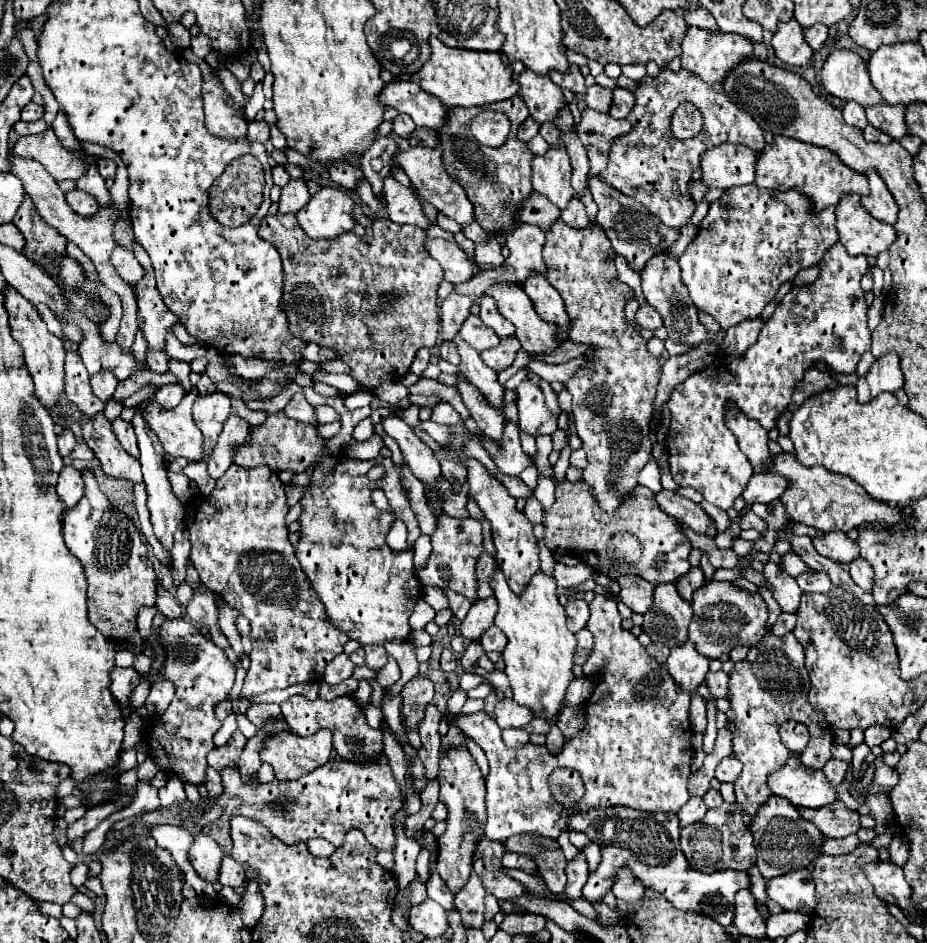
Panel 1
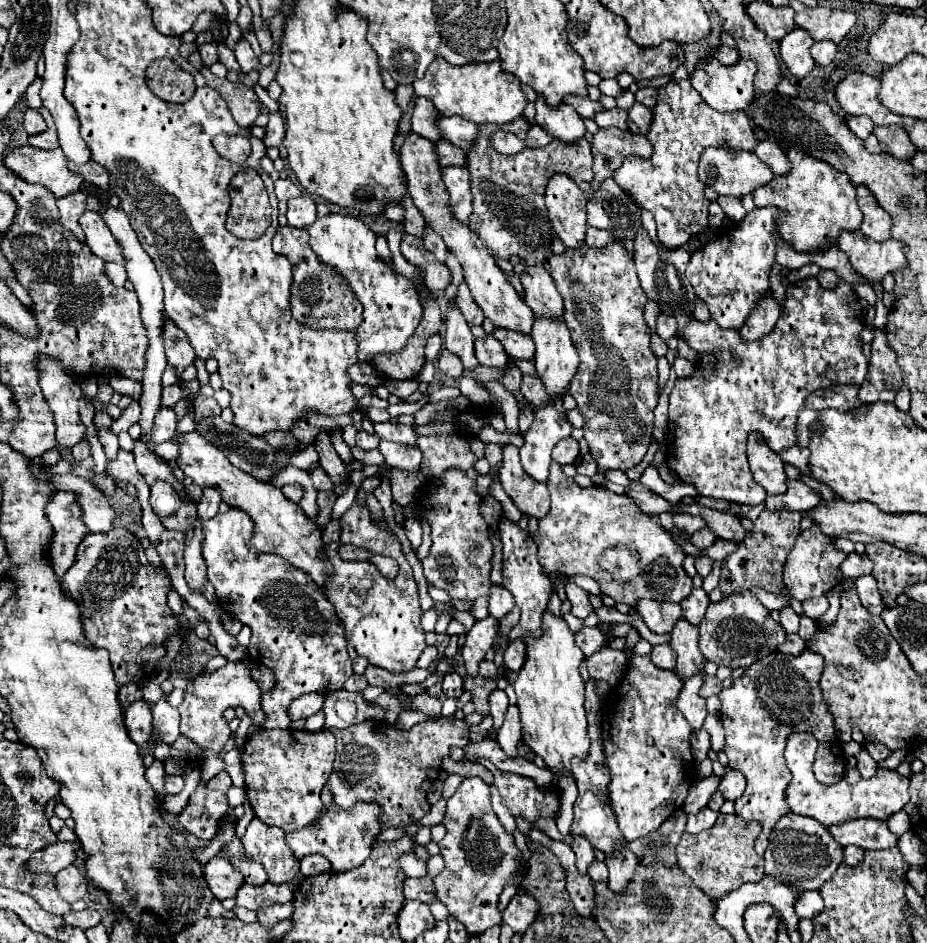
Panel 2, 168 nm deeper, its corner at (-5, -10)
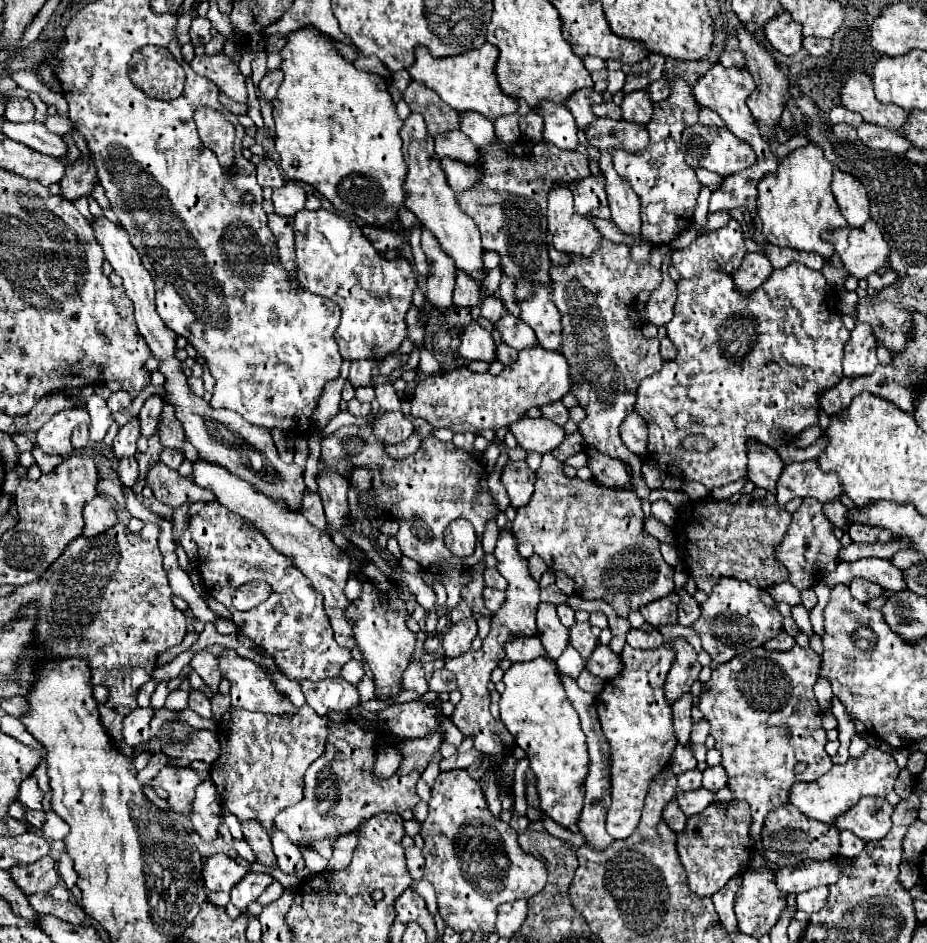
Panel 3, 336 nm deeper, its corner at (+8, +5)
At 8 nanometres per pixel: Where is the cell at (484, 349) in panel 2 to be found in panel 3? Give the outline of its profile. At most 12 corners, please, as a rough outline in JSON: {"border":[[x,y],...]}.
{"border":[[478,322],[462,332],[466,360],[494,362],[494,340]]}

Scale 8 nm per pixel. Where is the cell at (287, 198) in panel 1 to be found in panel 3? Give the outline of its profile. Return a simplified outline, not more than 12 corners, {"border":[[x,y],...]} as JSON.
{"border":[[296,182],[272,192],[276,214],[294,216],[306,192]]}

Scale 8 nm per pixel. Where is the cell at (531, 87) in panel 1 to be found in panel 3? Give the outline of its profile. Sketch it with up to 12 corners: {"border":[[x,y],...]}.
{"border":[[542,104],[544,138],[566,150],[578,146],[578,126],[564,104]]}

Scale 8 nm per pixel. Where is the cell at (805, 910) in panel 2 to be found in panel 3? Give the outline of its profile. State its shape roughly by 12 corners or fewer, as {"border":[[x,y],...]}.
{"border":[[826,886],[800,892],[796,908],[812,914],[828,898]]}

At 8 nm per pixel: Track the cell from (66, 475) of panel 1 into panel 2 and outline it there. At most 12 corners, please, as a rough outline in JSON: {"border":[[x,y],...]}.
{"border":[[55,475],[57,489],[83,495],[83,523],[109,533],[117,515],[85,477]]}

